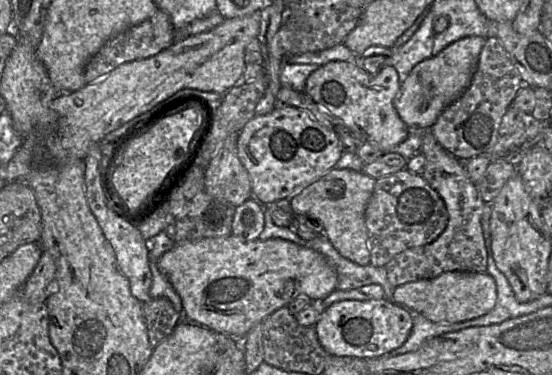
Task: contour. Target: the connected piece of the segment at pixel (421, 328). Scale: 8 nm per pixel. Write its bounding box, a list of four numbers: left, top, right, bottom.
[382,310,466,356]

